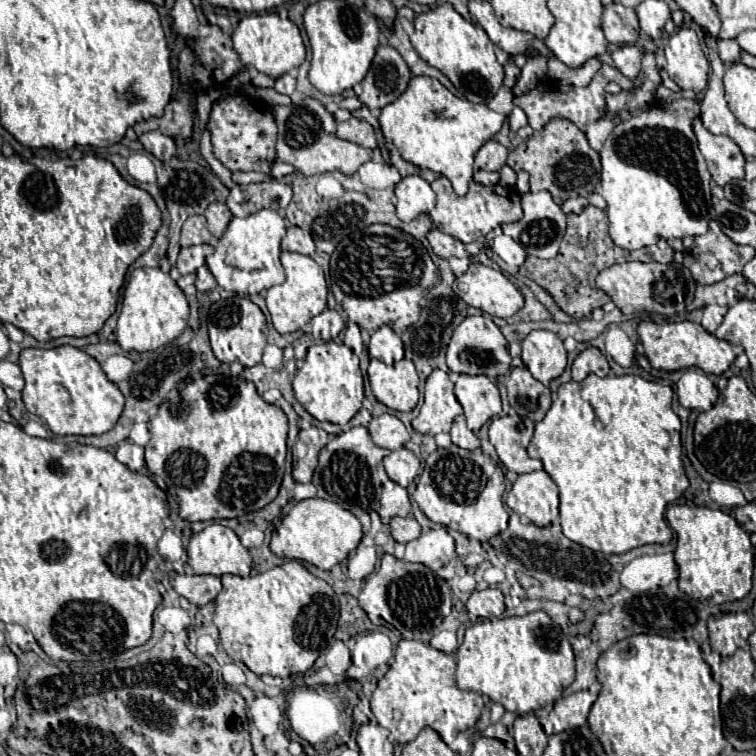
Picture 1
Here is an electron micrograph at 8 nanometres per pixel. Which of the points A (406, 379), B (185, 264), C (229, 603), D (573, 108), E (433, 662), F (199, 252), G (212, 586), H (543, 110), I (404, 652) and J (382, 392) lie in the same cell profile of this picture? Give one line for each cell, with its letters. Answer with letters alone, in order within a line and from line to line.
A J
B F
C
D H
E I
G

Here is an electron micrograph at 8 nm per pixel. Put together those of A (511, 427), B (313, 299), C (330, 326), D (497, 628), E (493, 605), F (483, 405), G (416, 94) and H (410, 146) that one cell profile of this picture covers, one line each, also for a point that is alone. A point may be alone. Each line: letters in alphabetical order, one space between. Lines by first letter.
A
B
C
D
E
F
G H

